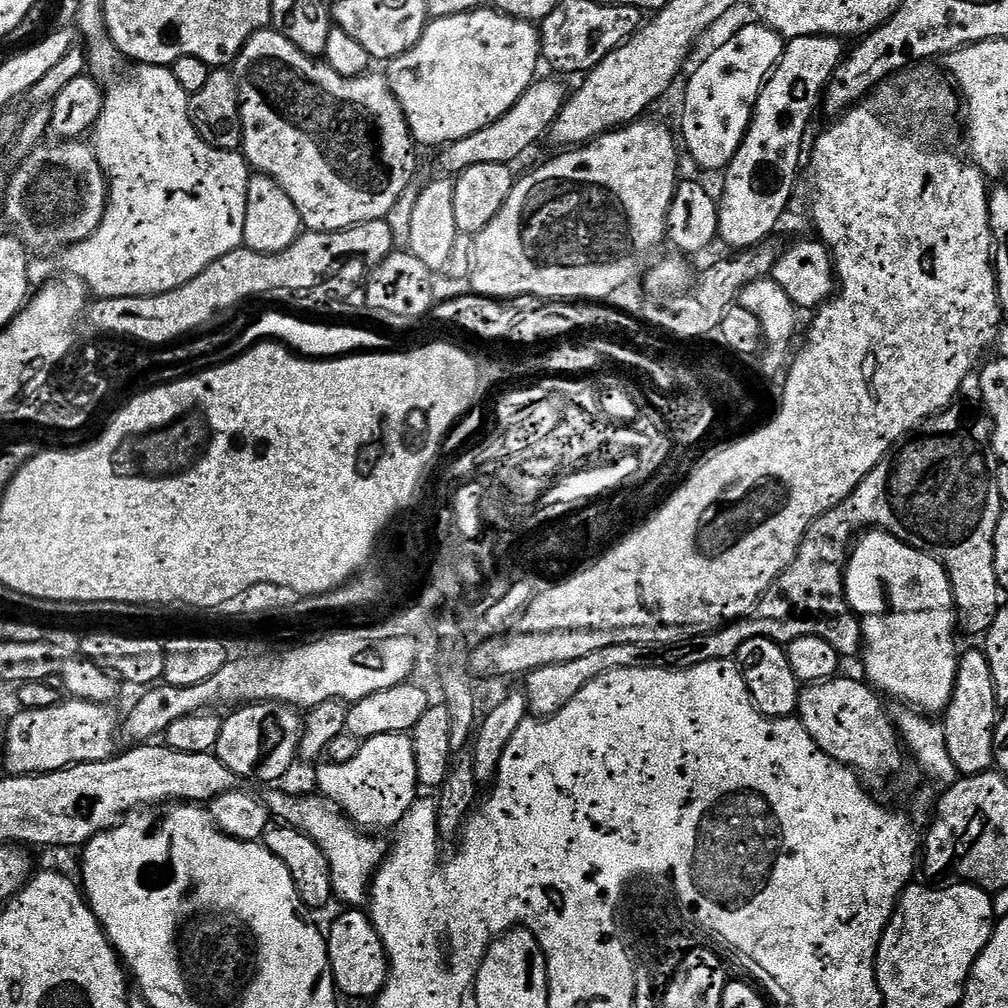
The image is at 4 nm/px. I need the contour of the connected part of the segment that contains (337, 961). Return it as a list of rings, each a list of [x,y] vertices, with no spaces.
[[[344,910],[333,922],[332,929],[327,929],[326,939],[332,981],[336,984],[337,993],[341,997],[353,996],[356,1000],[368,1001],[379,996],[384,983],[388,981],[388,955],[369,913],[364,910]]]

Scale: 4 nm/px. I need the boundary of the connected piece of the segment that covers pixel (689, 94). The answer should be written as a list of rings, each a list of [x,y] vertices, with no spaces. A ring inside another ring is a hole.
[[[763,22],[748,24],[740,28],[725,44],[720,44],[696,69],[688,80],[688,89],[684,92],[684,113],[680,116],[680,128],[684,131],[682,144],[688,147],[692,160],[700,168],[708,172],[719,173],[727,169],[734,158],[742,138],[752,121],[754,106],[758,102],[758,94],[762,90],[764,81],[772,74],[772,69],[782,58],[784,53],[785,37],[777,34],[775,28],[768,27]]]

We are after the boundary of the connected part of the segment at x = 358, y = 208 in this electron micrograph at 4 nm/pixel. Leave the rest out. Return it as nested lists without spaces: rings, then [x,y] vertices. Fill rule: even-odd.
[[[275,30],[255,32],[235,58],[234,75],[240,103],[242,155],[247,160],[249,169],[255,170],[261,176],[269,176],[286,192],[290,202],[294,202],[298,210],[301,225],[309,232],[337,232],[346,230],[350,226],[358,226],[362,222],[385,219],[390,214],[390,210],[394,210],[394,202],[398,202],[398,198],[413,183],[412,175],[416,172],[418,145],[412,139],[412,132],[408,128],[406,118],[390,90],[387,75],[383,71],[376,71],[369,70],[354,78],[342,78],[340,74],[334,74],[329,64],[302,54],[302,50],[298,50],[298,46],[290,42],[290,38]]]

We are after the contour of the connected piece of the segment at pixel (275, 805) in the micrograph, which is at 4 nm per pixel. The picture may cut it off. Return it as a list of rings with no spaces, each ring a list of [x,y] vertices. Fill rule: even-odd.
[[[272,792],[266,796],[269,813],[277,821],[305,832],[326,856],[326,862],[332,875],[332,895],[344,906],[360,906],[369,899],[372,877],[377,868],[384,863],[386,844],[375,840],[375,835],[361,830],[344,815],[331,807],[327,800],[319,795],[291,796],[288,792]]]

